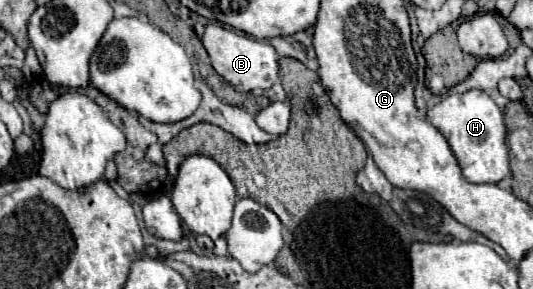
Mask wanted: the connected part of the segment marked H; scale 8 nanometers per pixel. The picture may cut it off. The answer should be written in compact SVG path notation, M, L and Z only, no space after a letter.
M467 91L463 95L447 95L441 103L431 107L425 117L435 125L449 141L463 175L469 183L497 183L511 175L509 171L509 149L507 149L507 127L501 109L483 91Z

